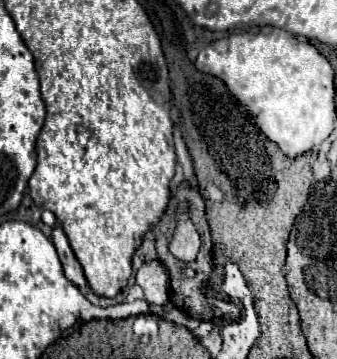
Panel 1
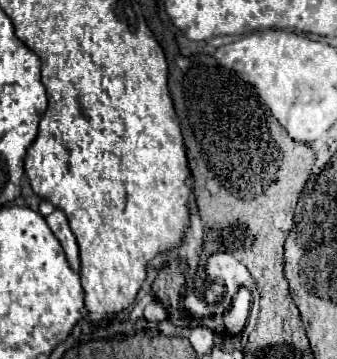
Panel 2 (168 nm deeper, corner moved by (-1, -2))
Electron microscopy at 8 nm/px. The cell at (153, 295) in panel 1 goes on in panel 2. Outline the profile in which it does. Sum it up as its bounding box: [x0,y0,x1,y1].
[145,298,167,322]

